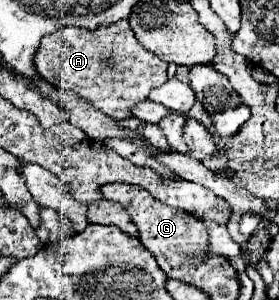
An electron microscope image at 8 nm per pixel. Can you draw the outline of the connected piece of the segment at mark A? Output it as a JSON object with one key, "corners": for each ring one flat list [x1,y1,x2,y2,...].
{"corners":[[128,20,112,26,100,26,90,32,84,28,66,26,42,38,34,58,38,74,50,84,74,92,92,108,98,108,110,118,128,118,130,108,148,98,152,88,166,82,168,62,148,52,134,36]]}

